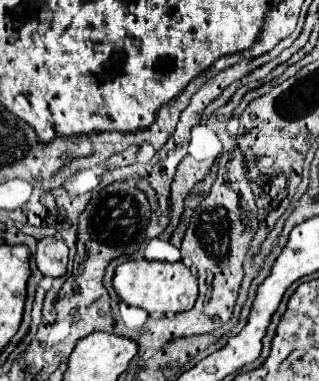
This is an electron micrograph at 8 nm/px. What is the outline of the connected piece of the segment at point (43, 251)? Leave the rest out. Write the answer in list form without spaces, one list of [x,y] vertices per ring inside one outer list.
[[[43,237],[37,241],[35,263],[43,275],[61,277],[67,271],[67,245],[57,237]]]

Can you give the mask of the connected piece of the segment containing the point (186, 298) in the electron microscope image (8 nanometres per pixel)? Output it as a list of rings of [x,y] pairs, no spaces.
[[[133,259],[125,261],[115,269],[113,287],[119,299],[131,307],[141,307],[147,313],[179,313],[187,311],[195,305],[197,299],[197,275],[193,275],[181,261],[163,263],[163,261],[147,261]]]

